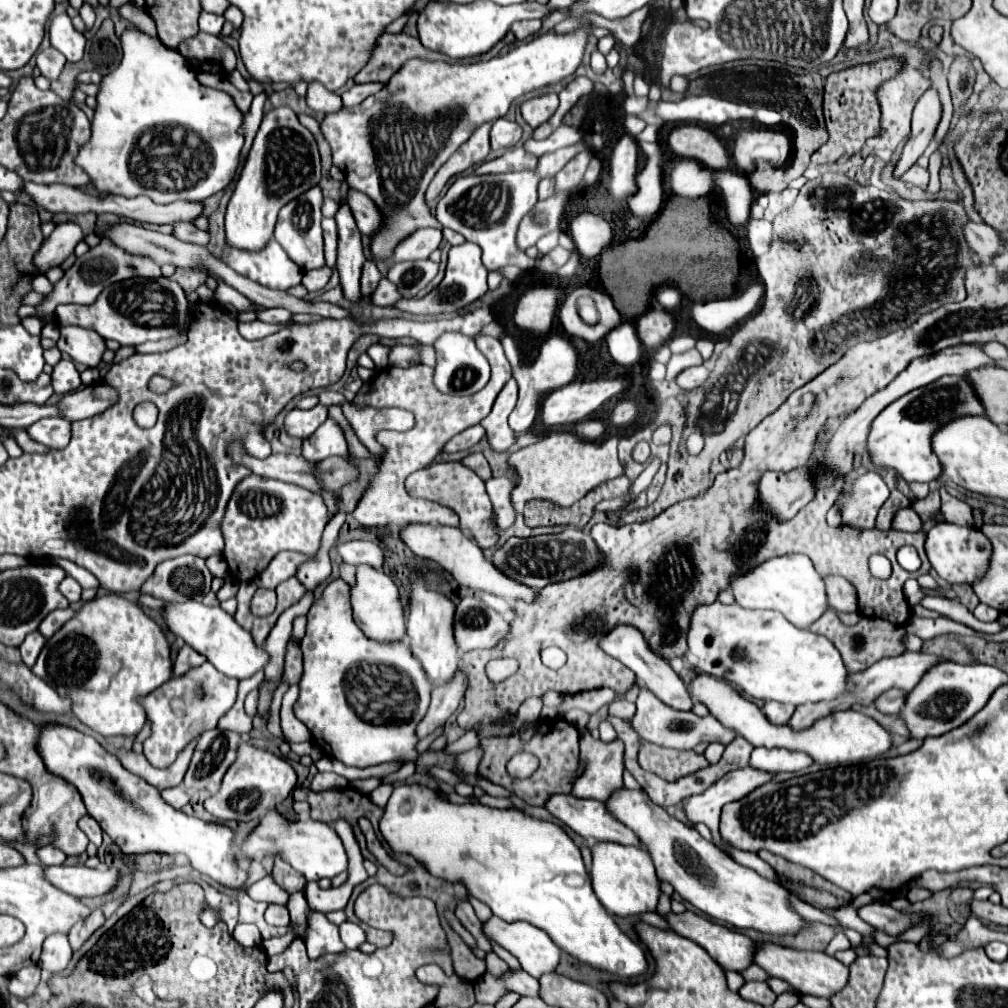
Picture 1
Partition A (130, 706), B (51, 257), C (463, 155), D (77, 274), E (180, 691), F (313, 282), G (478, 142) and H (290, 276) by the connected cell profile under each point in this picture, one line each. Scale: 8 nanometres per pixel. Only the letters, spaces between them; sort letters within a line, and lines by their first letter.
A
B
C G
D
E
F
H

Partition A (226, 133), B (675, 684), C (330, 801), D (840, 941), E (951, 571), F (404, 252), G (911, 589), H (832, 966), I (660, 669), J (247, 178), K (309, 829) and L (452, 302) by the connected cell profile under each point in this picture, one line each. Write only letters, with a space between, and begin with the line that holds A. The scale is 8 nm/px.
A
B I
C
D
E
F
G
H
J
K
L

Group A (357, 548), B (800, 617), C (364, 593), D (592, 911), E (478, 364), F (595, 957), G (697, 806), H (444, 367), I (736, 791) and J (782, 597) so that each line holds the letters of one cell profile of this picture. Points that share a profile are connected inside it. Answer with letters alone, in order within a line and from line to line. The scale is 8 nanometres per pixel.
A
B J
C
D F
E H
G I

